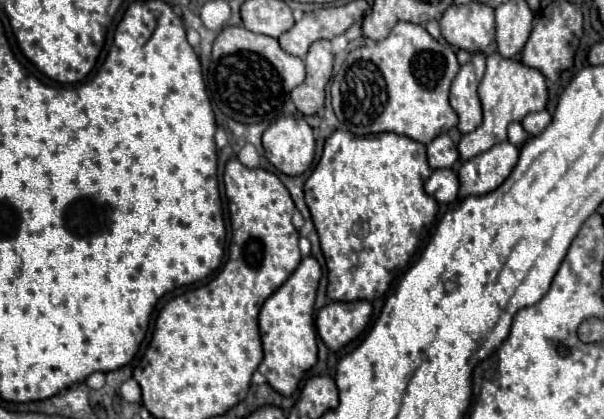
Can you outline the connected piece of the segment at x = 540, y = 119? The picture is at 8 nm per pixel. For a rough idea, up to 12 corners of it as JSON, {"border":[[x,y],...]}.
{"border":[[547,111],[529,113],[521,121],[531,137],[539,135],[551,121]]}

